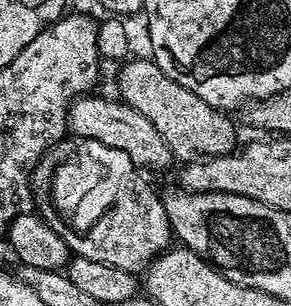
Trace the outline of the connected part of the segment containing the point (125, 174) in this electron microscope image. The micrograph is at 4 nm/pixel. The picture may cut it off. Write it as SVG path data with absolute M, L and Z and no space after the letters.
M64 137L48 147L31 172L33 207L39 218L62 237L68 252L139 273L173 243L169 217L163 208L160 192L155 192L139 175L142 175L140 168L135 166L129 153L109 149L109 145L101 145L101 141Z

